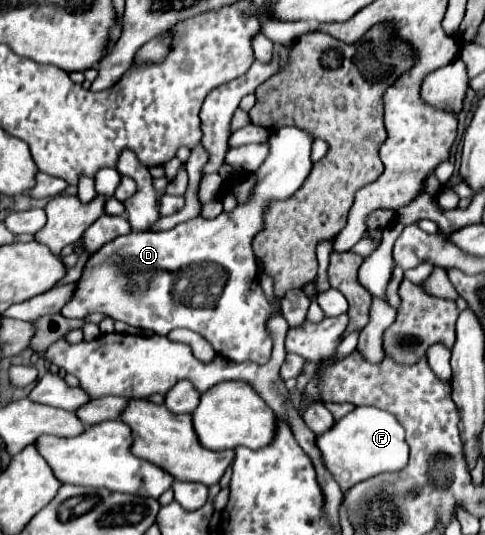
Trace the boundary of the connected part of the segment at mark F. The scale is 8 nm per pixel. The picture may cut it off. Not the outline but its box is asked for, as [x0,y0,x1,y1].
[316,406,408,490]

